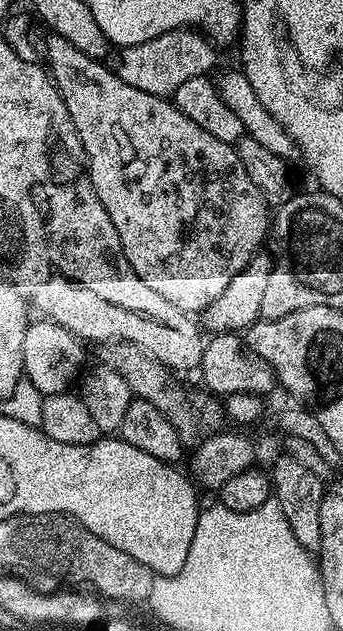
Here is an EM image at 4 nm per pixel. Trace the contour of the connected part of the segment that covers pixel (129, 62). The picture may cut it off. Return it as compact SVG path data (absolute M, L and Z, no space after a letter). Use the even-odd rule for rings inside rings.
M175 28L173 32L162 34L150 42L135 44L129 48L120 48L120 61L114 64L116 75L130 86L146 94L175 97L178 86L195 76L208 76L216 64L216 52L211 40L199 30Z

